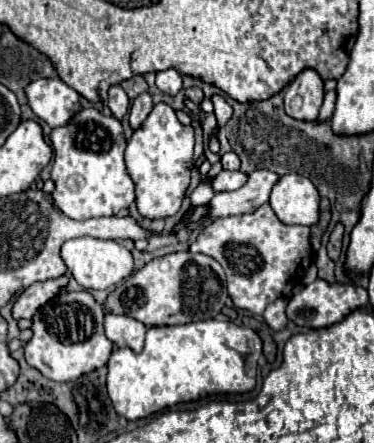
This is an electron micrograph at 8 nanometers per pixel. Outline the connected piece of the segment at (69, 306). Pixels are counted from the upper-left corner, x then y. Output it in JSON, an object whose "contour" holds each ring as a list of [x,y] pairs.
{"contour":[[[67,291],[53,297],[33,317],[33,337],[25,345],[25,359],[31,367],[53,381],[75,381],[85,373],[107,365],[113,343],[103,333],[103,305],[87,291]]]}

